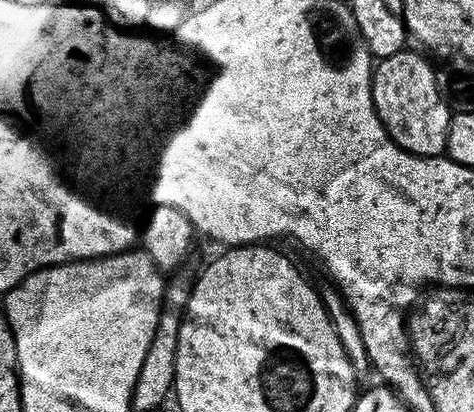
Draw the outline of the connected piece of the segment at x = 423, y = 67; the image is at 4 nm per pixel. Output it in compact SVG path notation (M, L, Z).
M405 47L394 55L379 58L372 74L372 98L386 131L403 149L414 155L438 157L448 147L450 105L445 94L440 94L429 58L423 52L411 53L410 49Z

